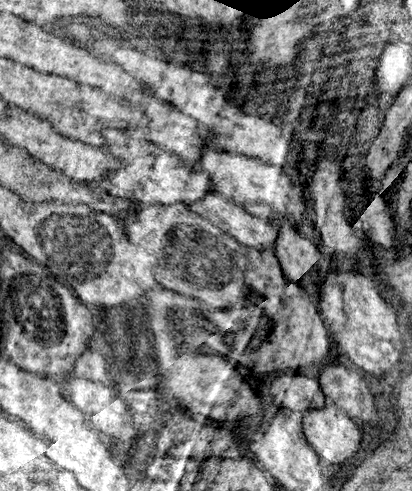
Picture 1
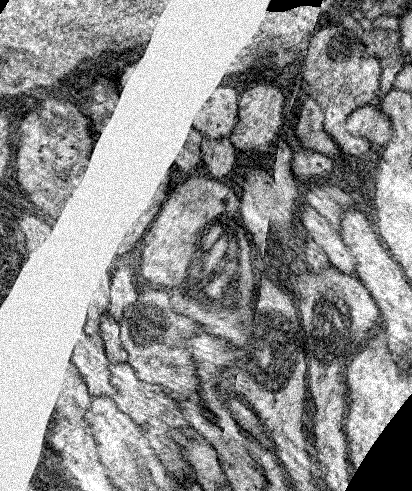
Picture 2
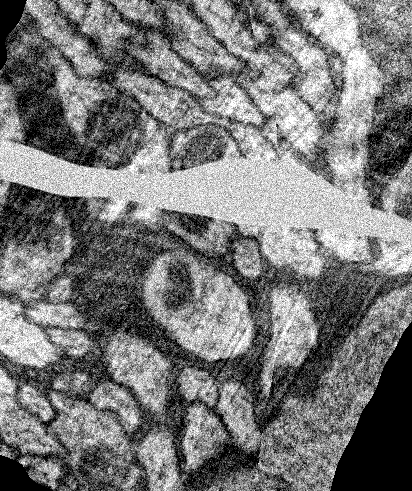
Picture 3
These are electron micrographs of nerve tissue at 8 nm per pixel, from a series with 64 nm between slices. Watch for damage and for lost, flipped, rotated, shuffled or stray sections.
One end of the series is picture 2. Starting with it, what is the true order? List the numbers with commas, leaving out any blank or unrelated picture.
2, 1, 3

